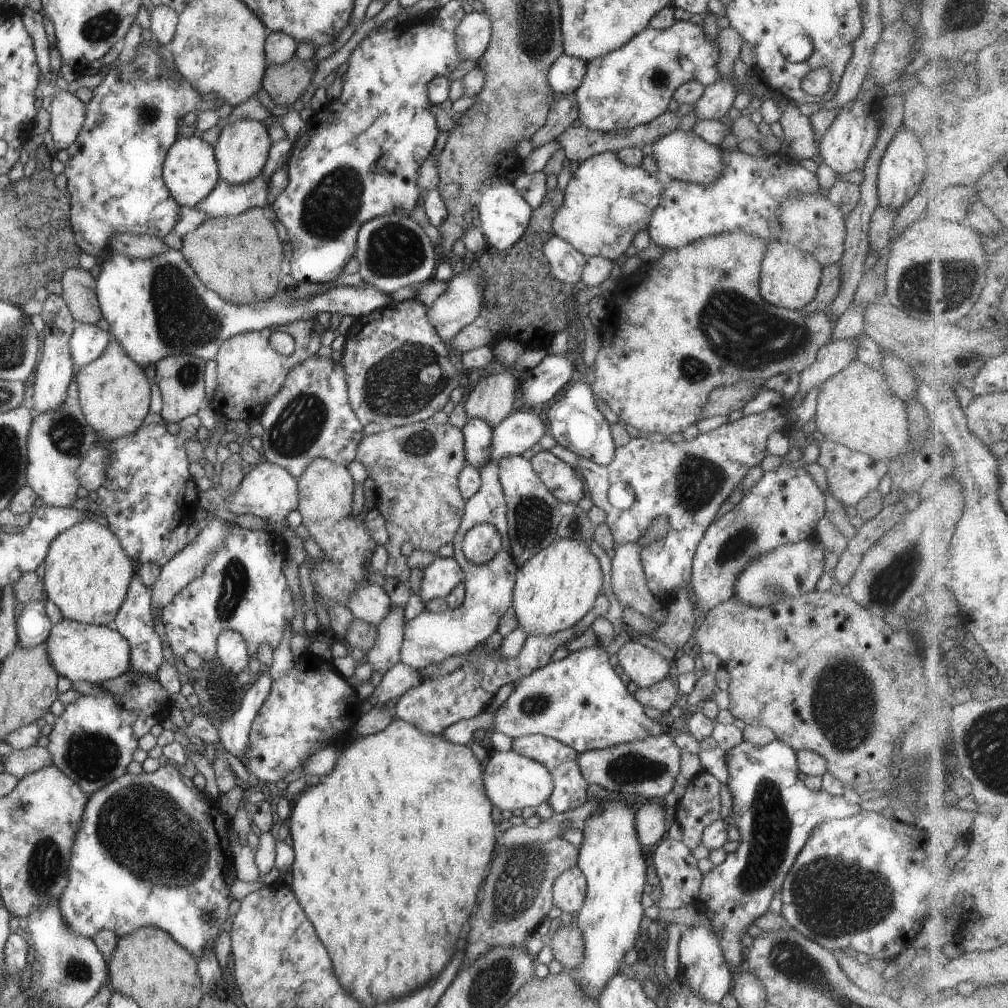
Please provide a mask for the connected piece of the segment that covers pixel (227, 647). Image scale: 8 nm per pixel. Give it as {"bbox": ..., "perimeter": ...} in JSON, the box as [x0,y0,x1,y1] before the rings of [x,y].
{"bbox":[216,630,248,674],"perimeter":[[[222,630],[216,638],[216,658],[227,673],[237,674],[247,668],[248,652],[243,637],[234,630]]]}

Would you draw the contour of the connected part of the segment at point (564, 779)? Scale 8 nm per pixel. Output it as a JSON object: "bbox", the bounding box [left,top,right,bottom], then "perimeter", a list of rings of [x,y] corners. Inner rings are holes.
{"bbox":[510,733,588,813],"perimeter":[[[539,733],[515,737],[510,743],[510,749],[514,753],[541,763],[551,773],[554,787],[547,802],[553,813],[570,811],[581,806],[586,801],[585,789],[588,784],[585,782],[583,776],[581,776],[580,768],[577,764],[578,752],[575,752],[573,748]]]}

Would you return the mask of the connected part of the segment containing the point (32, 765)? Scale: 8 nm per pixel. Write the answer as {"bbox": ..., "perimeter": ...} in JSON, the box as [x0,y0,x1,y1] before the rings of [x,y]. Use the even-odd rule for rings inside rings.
{"bbox":[2,744,52,777],"perimeter":[[[36,744],[26,749],[13,749],[9,756],[2,756],[3,771],[16,776],[24,777],[44,766],[52,763],[47,747],[38,747]]]}

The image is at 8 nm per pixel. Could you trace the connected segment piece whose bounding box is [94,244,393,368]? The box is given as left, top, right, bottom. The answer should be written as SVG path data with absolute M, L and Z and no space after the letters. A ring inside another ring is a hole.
M165 246L158 255L148 259L132 259L117 253L107 252L98 262L100 271L95 281L96 299L102 314L107 321L108 332L115 339L127 356L141 368L155 364L169 355L193 355L201 360L214 358L222 342L239 333L260 331L265 327L289 325L301 319L314 319L319 312L349 315L351 318L365 317L371 311L393 303L389 295L374 286L364 284L359 287L338 285L325 289L319 294L297 300L280 301L267 299L251 304L235 304L225 302L215 292L207 290L197 278L194 270L187 264L180 251Z

